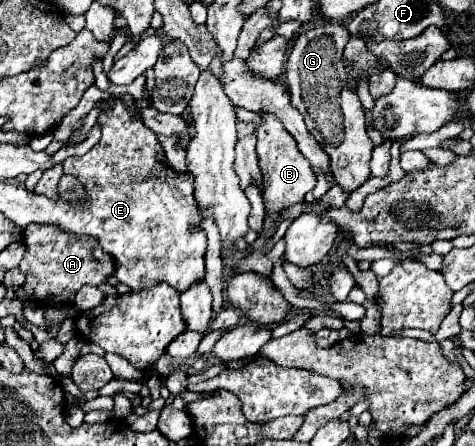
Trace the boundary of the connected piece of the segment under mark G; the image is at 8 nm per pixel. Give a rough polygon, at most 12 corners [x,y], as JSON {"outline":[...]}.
{"outline":[[336,21],[294,39],[290,101],[344,193],[372,177],[374,147],[348,87]]}

